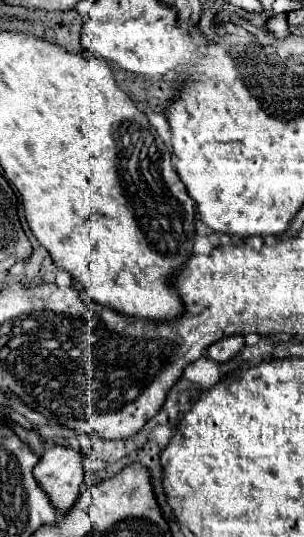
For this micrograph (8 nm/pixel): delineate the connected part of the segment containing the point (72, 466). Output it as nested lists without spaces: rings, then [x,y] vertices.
[[[51,446],[33,468],[35,480],[41,484],[51,504],[67,514],[79,496],[79,486],[85,480],[83,456],[73,448]]]

